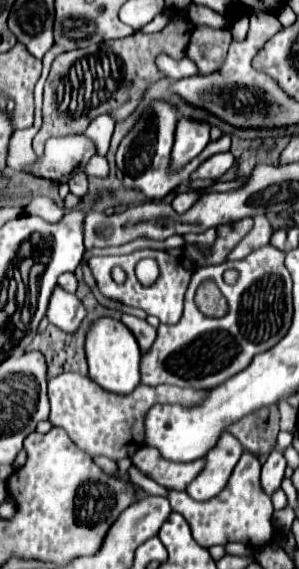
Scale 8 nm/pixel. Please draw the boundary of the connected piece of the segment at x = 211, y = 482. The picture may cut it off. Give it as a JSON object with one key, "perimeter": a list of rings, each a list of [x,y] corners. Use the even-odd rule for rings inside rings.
{"perimeter":[[[223,432],[217,444],[211,448],[211,452],[203,456],[205,458],[203,472],[197,474],[197,478],[185,488],[185,492],[195,500],[209,500],[217,496],[227,486],[227,480],[235,464],[239,462],[241,454],[243,454],[241,442],[233,434]]]}

